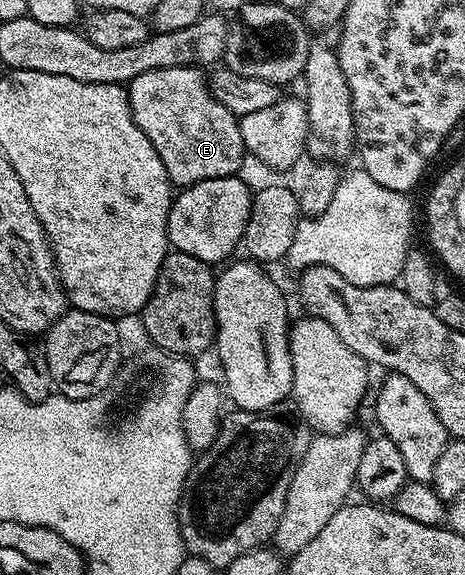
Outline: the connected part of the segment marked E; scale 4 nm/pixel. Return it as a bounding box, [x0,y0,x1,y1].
[126,66,246,189]

